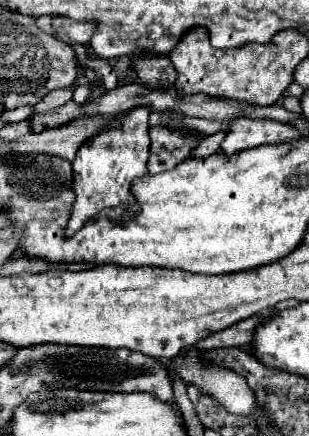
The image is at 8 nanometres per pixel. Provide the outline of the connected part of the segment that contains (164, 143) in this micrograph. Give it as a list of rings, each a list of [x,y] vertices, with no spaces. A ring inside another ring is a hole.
[[[161,126],[151,128],[151,158],[157,160],[149,162],[149,172],[159,174],[163,170],[171,170],[189,158],[189,152],[195,144],[197,140],[179,138],[179,134],[171,134],[171,130],[163,130]]]

